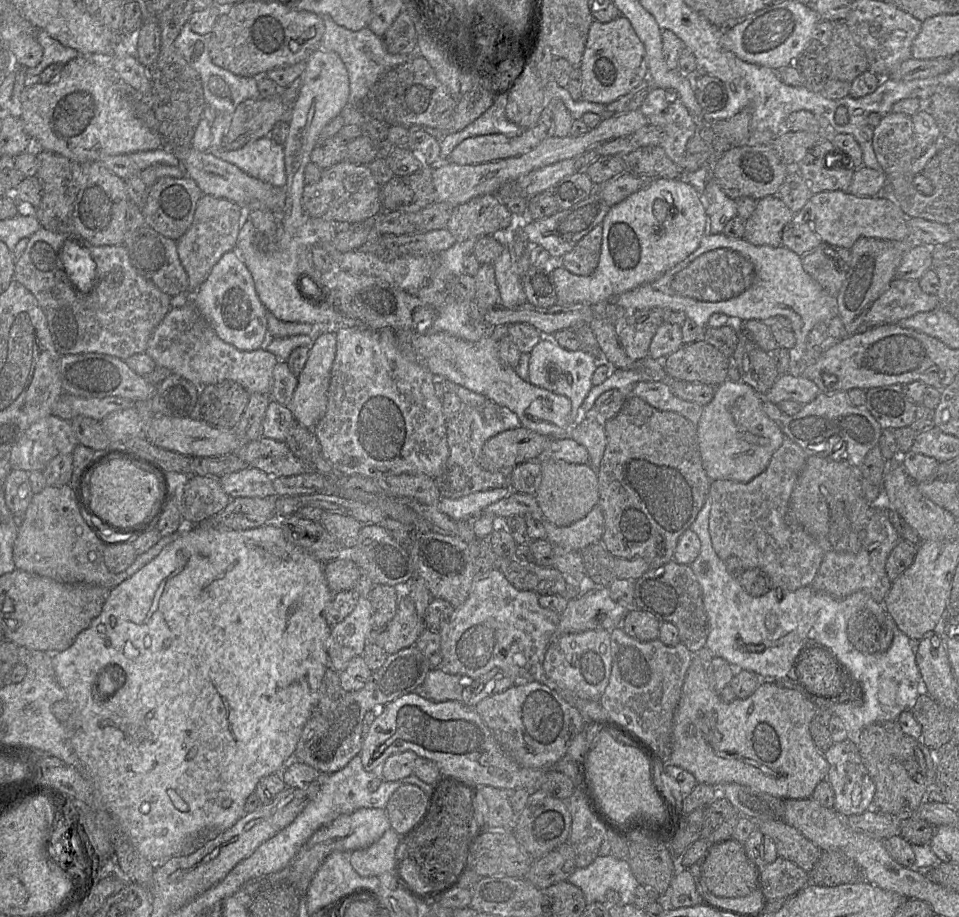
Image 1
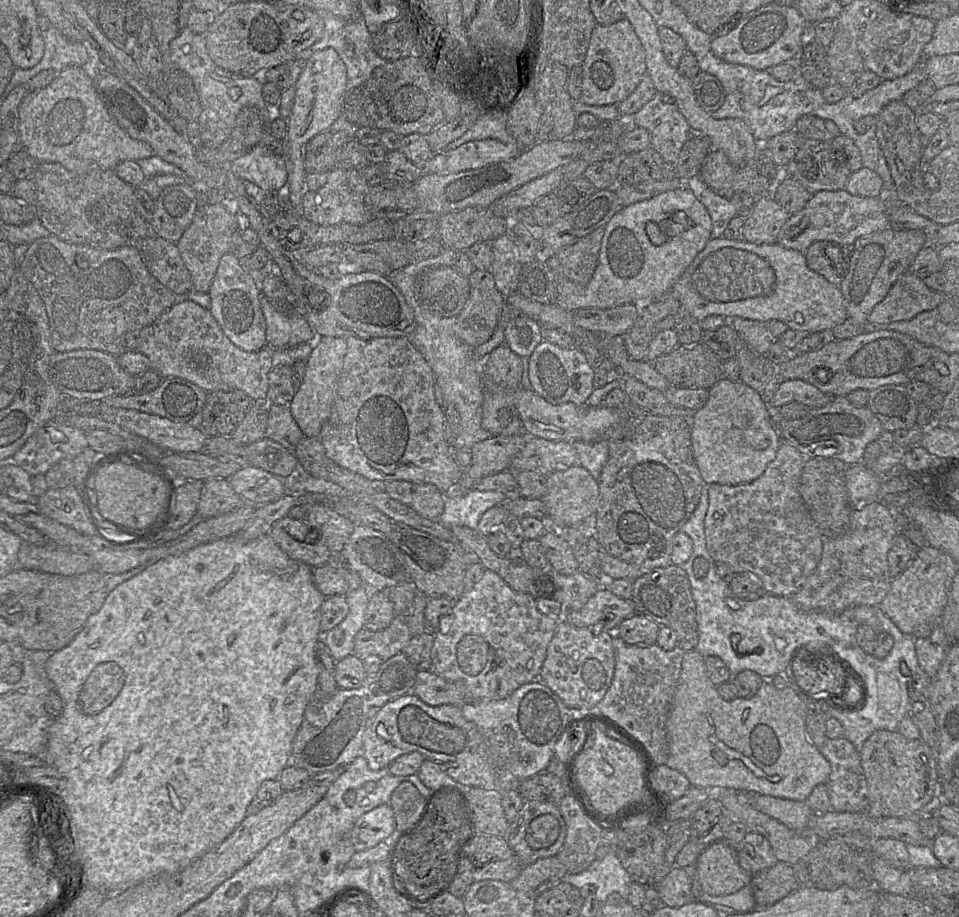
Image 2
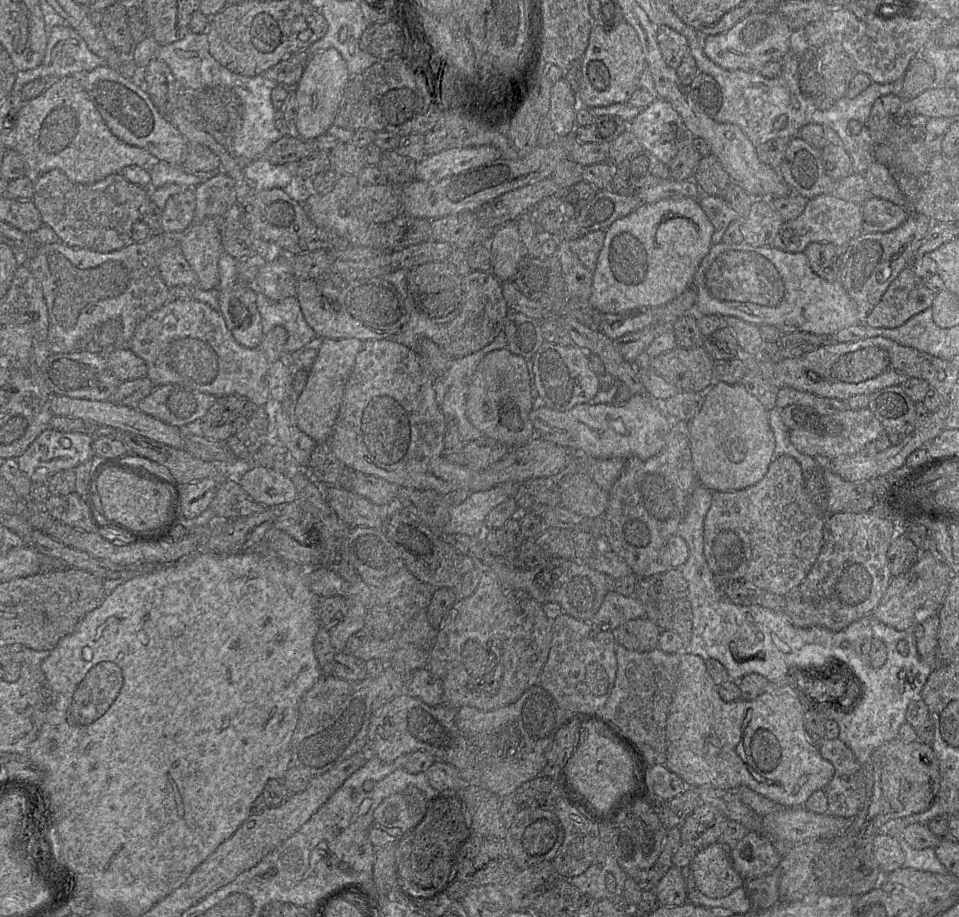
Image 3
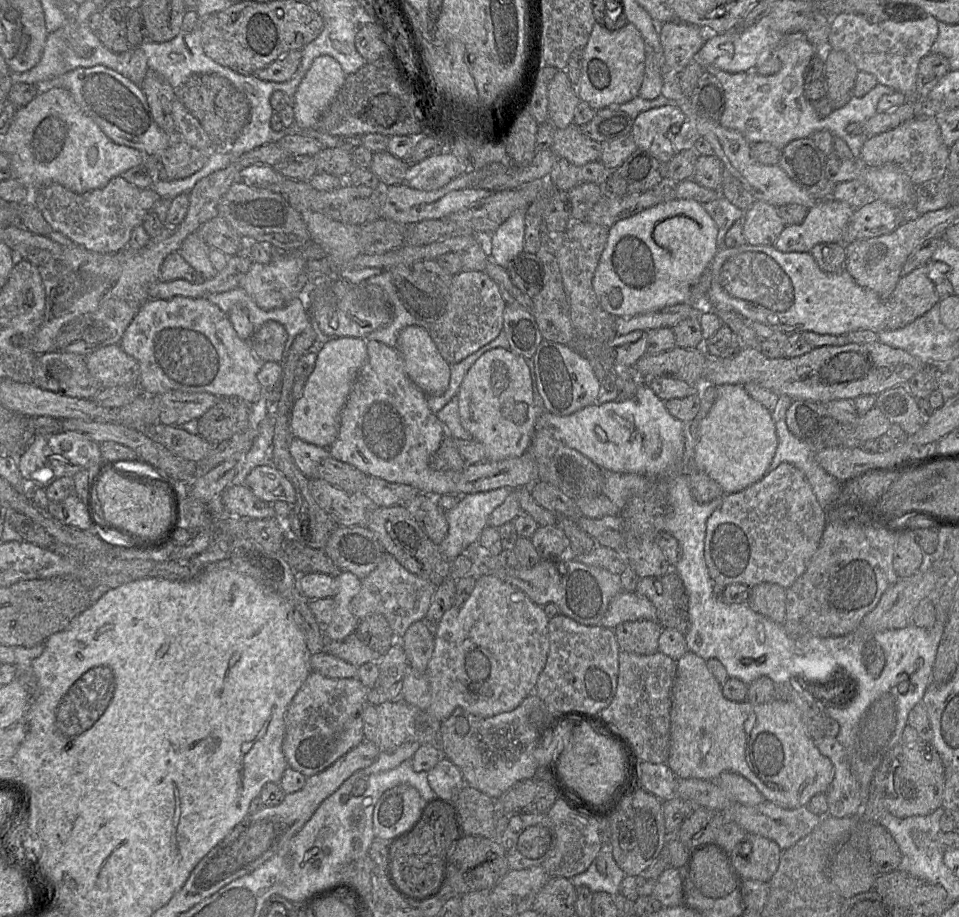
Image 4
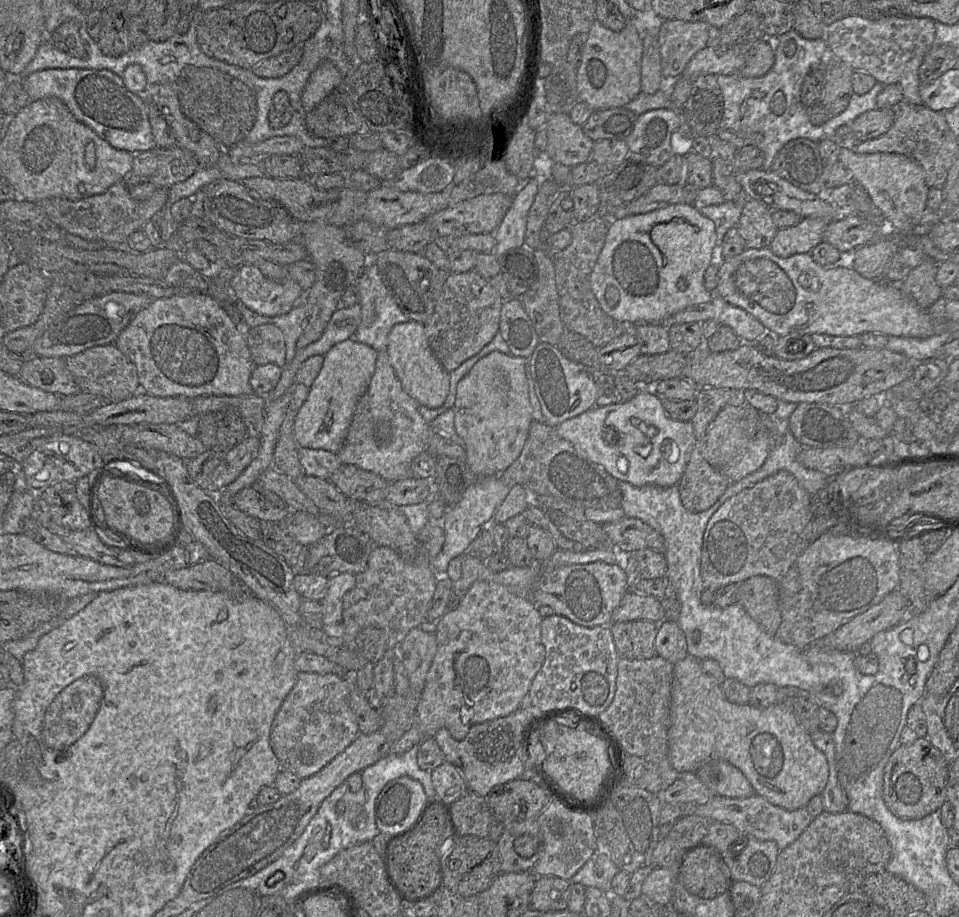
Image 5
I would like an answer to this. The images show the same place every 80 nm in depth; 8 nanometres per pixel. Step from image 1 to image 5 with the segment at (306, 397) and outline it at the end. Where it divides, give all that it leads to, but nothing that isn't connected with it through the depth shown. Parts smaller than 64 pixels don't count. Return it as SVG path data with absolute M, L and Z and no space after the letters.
M351 338L335 344L323 356L321 370L294 420L294 438L298 447L337 454L344 444L357 403L369 387L376 359L377 351Z

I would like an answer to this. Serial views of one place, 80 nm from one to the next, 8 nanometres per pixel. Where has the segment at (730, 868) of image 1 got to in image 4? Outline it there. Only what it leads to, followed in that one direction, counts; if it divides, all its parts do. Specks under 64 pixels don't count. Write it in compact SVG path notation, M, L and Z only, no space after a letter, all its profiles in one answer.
M713 845L694 851L687 867L695 887L706 897L723 898L738 888L724 856Z

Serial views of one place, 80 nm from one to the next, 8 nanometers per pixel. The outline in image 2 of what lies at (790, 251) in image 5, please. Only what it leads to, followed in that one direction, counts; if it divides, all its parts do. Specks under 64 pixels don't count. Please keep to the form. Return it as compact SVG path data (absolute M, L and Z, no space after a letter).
M846 190L820 191L809 198L801 211L790 216L779 231L776 243L805 253L815 242L832 242L847 247L862 236L890 228L884 197L854 196Z

